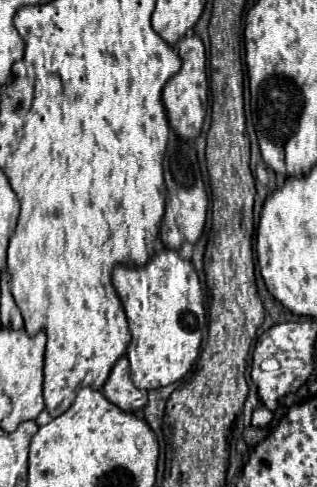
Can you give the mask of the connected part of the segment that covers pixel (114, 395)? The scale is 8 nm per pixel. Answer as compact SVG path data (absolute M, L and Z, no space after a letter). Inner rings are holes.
M120 357L116 361L116 365L112 367L102 393L108 401L112 401L114 405L118 405L124 411L138 411L146 405L146 391L140 391L134 387L132 379L130 379L130 365L128 365L128 357Z

